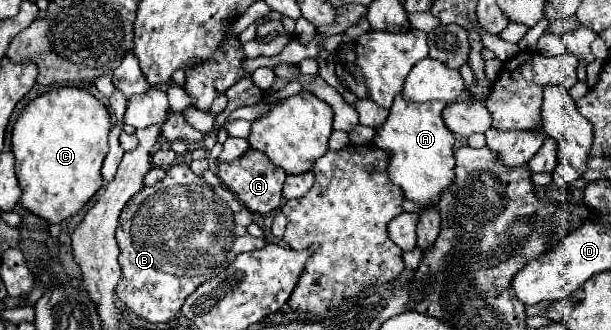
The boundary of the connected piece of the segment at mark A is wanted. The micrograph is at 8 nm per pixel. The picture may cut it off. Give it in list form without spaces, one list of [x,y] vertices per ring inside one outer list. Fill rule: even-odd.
[[[401,94],[395,96],[393,106],[389,108],[387,120],[375,130],[375,146],[389,150],[389,178],[393,184],[401,186],[405,192],[405,198],[419,202],[421,206],[427,204],[427,200],[439,202],[439,192],[447,184],[451,184],[453,166],[453,144],[455,138],[449,132],[449,128],[443,124],[441,112],[445,104],[443,102],[409,102]]]

